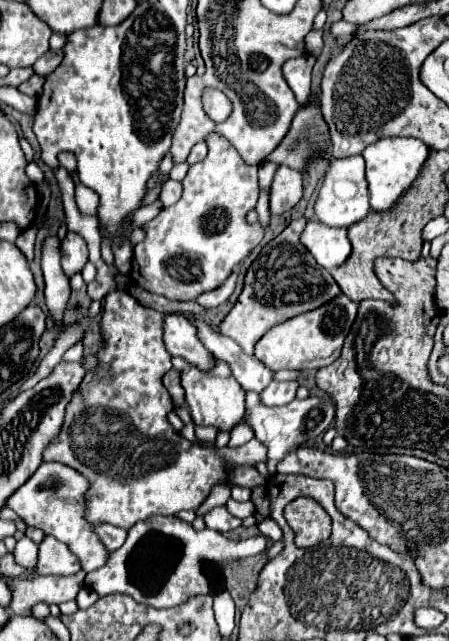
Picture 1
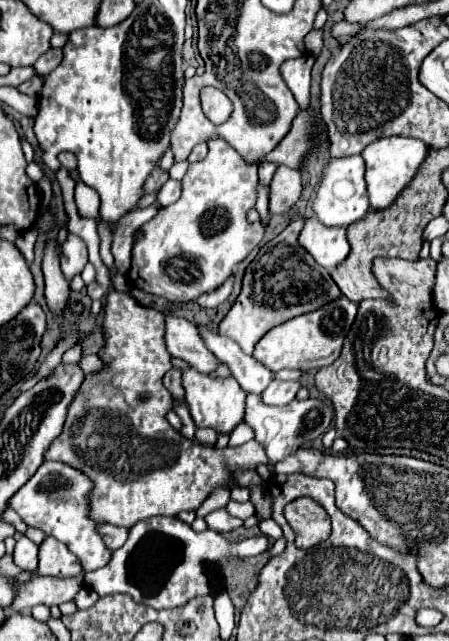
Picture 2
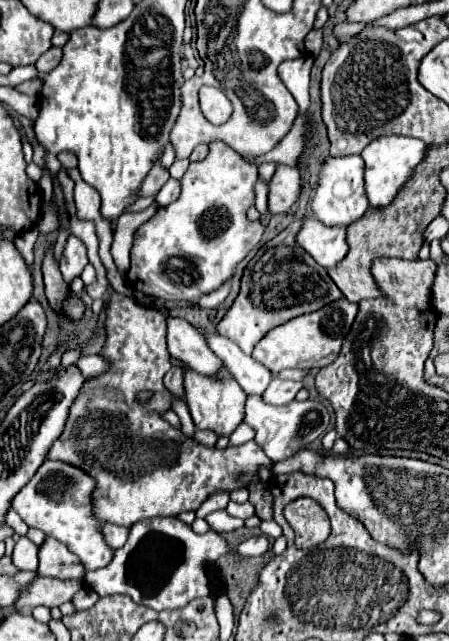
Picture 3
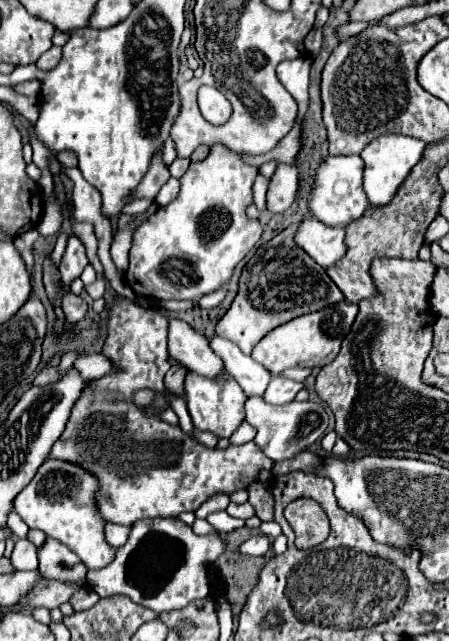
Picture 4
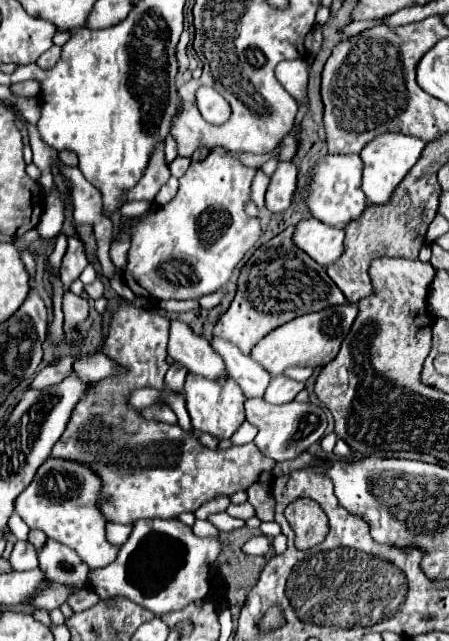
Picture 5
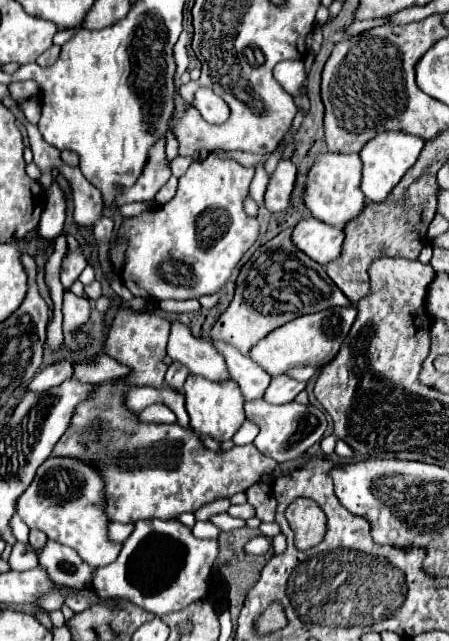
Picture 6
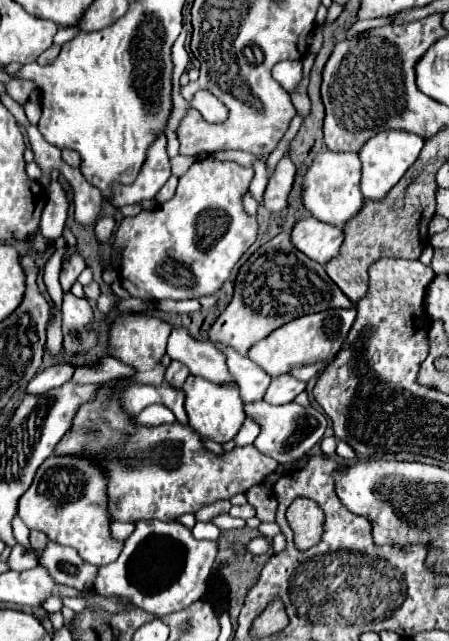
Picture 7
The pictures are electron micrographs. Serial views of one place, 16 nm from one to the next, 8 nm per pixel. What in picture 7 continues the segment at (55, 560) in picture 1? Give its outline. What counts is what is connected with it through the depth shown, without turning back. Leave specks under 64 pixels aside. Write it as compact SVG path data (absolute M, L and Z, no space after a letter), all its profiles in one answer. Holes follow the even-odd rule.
M48 542L40 554L40 566L62 584L76 590L92 590L92 576L96 576L96 566L88 566L74 548L60 546L58 542Z

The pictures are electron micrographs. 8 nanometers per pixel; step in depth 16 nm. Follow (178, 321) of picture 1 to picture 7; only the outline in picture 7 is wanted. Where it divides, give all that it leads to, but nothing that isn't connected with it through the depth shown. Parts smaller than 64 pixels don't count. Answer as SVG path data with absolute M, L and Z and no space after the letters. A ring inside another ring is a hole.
M172 326L168 338L168 356L188 366L190 374L198 374L216 384L232 382L228 376L228 368L224 364L224 356L216 352L210 340L196 340L184 326Z

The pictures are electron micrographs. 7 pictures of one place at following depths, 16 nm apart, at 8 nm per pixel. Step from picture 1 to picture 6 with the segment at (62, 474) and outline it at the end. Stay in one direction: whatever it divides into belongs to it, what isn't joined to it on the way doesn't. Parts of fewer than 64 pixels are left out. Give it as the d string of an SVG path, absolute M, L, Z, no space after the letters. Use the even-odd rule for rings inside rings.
M50 456L36 472L32 484L16 500L18 516L28 524L28 528L42 530L48 538L70 546L78 556L92 568L100 568L116 560L120 544L108 540L108 518L102 510L104 506L104 480L88 464L72 458Z

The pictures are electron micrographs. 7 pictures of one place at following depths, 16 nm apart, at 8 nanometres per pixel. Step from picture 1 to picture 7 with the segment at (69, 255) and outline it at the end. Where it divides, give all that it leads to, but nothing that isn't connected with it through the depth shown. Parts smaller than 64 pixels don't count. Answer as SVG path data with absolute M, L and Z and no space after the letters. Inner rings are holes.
M76 238L72 244L68 244L70 248L74 248L74 252L62 262L62 272L60 272L60 284L62 284L62 290L68 292L70 286L76 282L76 278L80 276L80 272L86 268L86 262L84 258L78 254L76 250Z

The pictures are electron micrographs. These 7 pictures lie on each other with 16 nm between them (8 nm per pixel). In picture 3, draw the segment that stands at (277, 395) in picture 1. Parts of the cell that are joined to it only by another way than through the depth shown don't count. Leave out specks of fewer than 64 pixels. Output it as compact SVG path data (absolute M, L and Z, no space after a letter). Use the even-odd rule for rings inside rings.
M272 378L272 382L268 384L268 388L262 394L262 400L266 404L274 404L274 406L282 406L294 400L296 392L302 388L302 382L294 382L294 380L280 380L280 378Z

